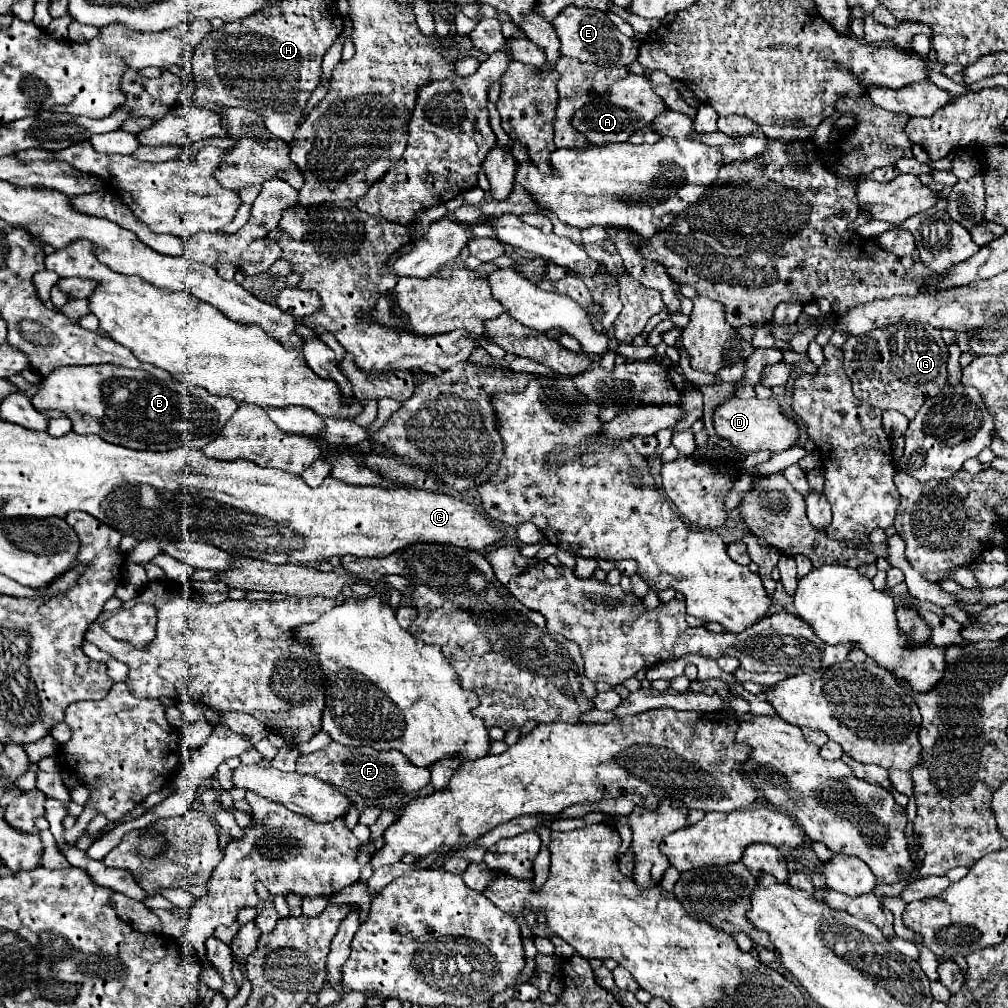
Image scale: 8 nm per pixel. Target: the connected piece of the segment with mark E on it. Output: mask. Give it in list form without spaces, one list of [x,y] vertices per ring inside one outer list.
[[[568,5],[554,17],[552,25],[560,37],[560,53],[566,57],[576,57],[584,63],[608,65],[608,67],[610,65],[626,65],[628,67],[638,57],[640,45],[632,37],[626,37],[624,33],[620,33],[620,29],[600,9]]]

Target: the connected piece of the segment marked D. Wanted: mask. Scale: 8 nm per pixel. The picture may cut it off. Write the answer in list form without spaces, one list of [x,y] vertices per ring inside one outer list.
[[[734,397],[732,401],[718,405],[714,409],[714,431],[720,439],[726,439],[736,451],[742,451],[744,455],[748,455],[752,451],[760,451],[760,449],[768,449],[772,453],[782,453],[790,445],[794,445],[798,439],[798,427],[782,415],[780,405],[774,399],[742,401],[742,399]]]

